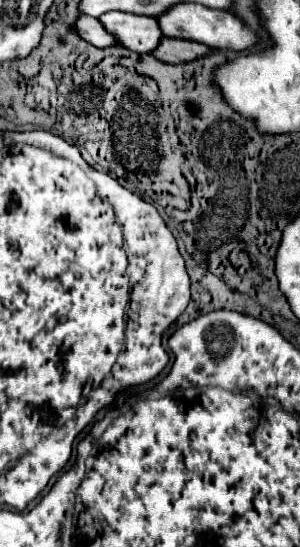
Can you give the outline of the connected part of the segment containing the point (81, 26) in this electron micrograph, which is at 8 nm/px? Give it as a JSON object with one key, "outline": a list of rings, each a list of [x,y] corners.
{"outline":[[[80,16],[76,28],[78,28],[78,34],[80,34],[86,42],[94,44],[96,48],[118,46],[116,36],[110,34],[110,32],[100,24],[98,18],[92,18],[92,16]]]}

